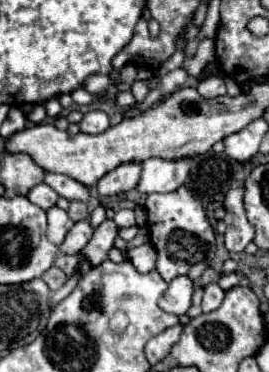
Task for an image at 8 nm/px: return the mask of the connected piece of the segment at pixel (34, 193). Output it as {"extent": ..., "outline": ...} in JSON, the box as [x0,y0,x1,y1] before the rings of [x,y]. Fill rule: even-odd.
{"extent":[27,183,59,211],"outline":[[[39,183],[39,185],[35,185],[35,189],[31,189],[31,191],[27,193],[27,199],[47,211],[47,209],[51,209],[51,207],[55,205],[55,201],[59,199],[59,195],[57,195],[49,185]]]}

